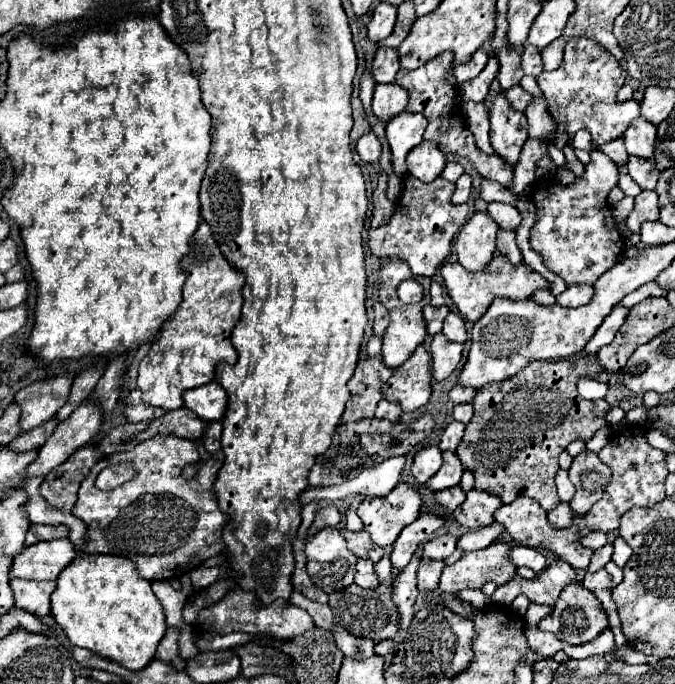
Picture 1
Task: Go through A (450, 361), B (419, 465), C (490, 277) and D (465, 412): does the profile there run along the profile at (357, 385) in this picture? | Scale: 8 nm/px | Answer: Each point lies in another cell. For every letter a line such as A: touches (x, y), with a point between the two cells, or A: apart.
A: apart
B: apart
C: apart
D: apart

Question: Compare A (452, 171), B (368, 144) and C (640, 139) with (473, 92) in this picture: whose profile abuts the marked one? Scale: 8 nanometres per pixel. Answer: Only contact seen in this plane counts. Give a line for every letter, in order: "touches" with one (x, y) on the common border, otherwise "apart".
A: apart
B: apart
C: apart

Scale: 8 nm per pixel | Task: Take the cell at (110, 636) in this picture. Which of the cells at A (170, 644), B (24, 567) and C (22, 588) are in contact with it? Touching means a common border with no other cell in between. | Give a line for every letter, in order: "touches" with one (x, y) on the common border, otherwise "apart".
A: touches (159, 641)
B: touches (66, 566)
C: touches (50, 596)

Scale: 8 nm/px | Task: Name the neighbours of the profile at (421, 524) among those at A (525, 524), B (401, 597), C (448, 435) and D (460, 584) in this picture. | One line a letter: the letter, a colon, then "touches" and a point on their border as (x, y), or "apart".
A: apart
B: touches (408, 562)
C: apart
D: apart

